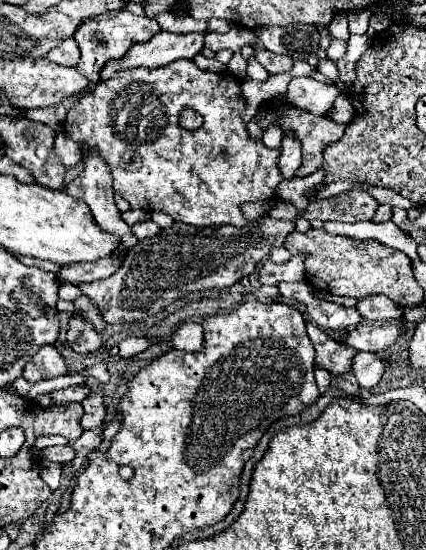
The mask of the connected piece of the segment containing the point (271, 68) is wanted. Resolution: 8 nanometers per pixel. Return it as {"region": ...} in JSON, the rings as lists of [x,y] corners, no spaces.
{"region":[[[255,48],[255,60],[269,72],[269,74],[279,74],[279,72],[289,72],[293,68],[293,60],[285,56],[271,54],[265,48]]]}

